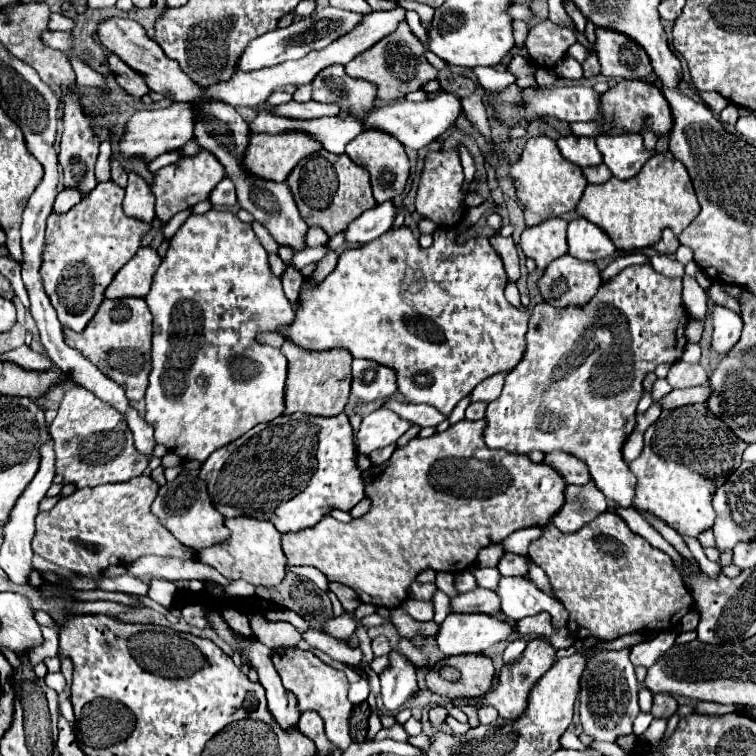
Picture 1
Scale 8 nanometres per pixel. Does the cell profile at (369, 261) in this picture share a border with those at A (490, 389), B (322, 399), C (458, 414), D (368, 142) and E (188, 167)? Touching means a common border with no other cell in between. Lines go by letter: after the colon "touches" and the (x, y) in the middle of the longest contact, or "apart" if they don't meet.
A: touches (486, 378)
B: touches (320, 350)
C: touches (457, 403)
D: apart
E: apart

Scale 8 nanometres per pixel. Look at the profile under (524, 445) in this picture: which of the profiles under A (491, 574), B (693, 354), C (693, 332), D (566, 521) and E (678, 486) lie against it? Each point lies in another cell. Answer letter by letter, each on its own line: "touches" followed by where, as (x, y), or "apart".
A: apart
B: touches (683, 350)
C: touches (684, 330)
D: touches (600, 490)
E: touches (634, 486)

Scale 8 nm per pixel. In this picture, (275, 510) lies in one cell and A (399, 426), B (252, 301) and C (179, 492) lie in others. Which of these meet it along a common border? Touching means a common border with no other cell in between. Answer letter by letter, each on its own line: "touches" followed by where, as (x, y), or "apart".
A: touches (355, 443)
B: touches (240, 436)
C: touches (210, 497)

